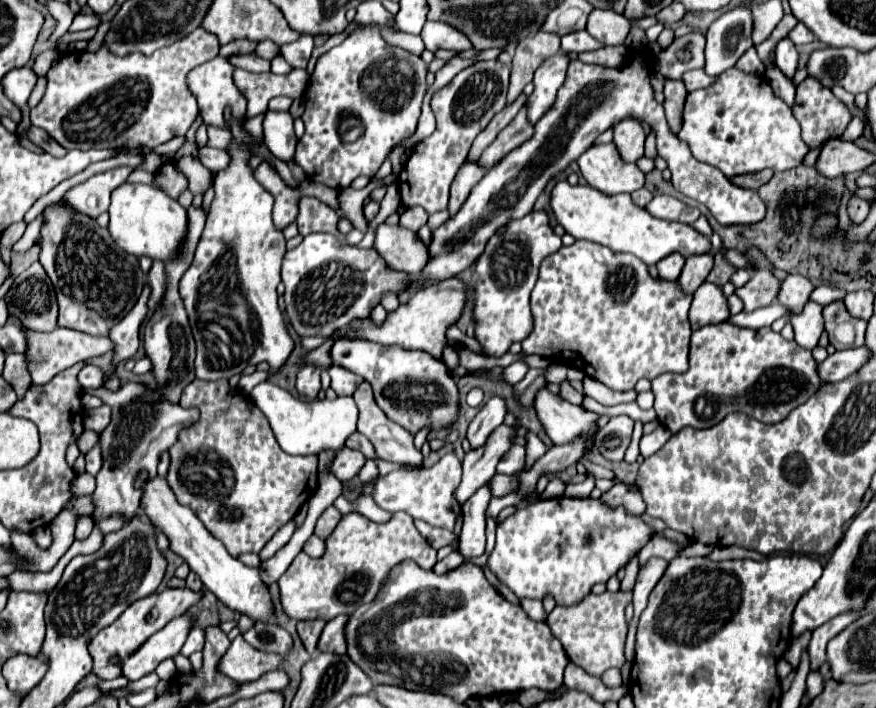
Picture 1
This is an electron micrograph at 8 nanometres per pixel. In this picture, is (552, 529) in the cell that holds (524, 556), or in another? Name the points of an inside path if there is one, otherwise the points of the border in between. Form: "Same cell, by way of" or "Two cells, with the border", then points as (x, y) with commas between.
Same cell, by way of (533, 537)

